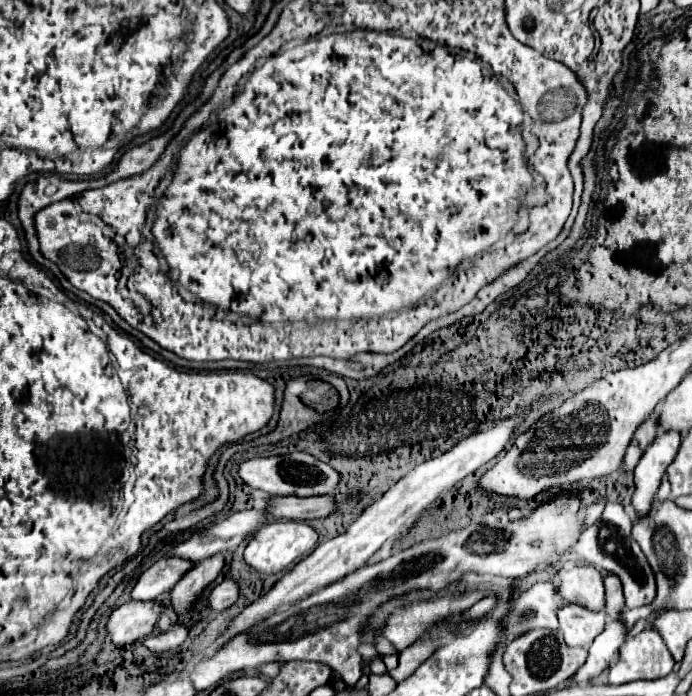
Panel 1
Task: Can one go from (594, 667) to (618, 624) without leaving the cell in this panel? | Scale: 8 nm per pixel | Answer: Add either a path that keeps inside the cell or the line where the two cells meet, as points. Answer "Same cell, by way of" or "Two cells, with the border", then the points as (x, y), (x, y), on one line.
Same cell, by way of (605, 648)

